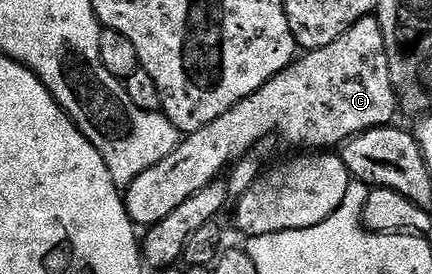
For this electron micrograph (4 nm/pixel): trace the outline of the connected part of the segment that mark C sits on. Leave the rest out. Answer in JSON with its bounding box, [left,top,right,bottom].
[122,16,398,228]

